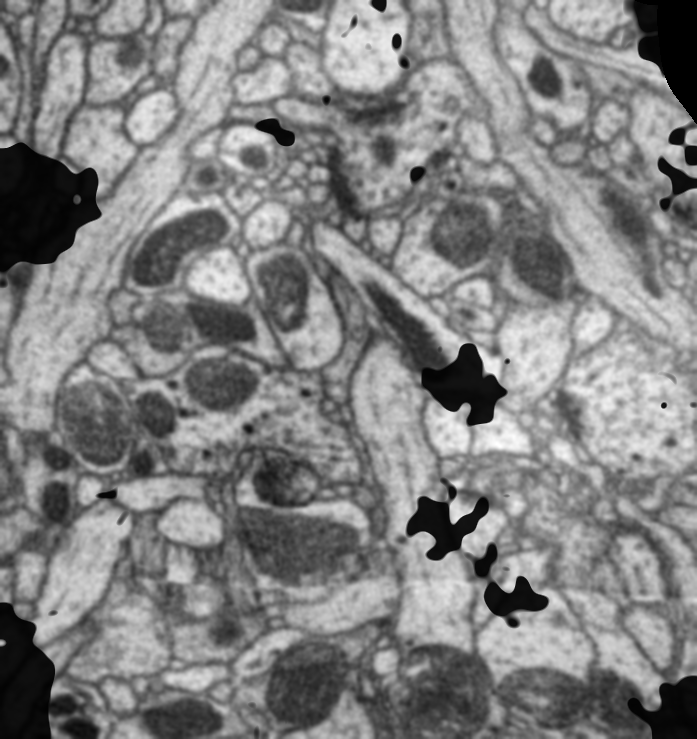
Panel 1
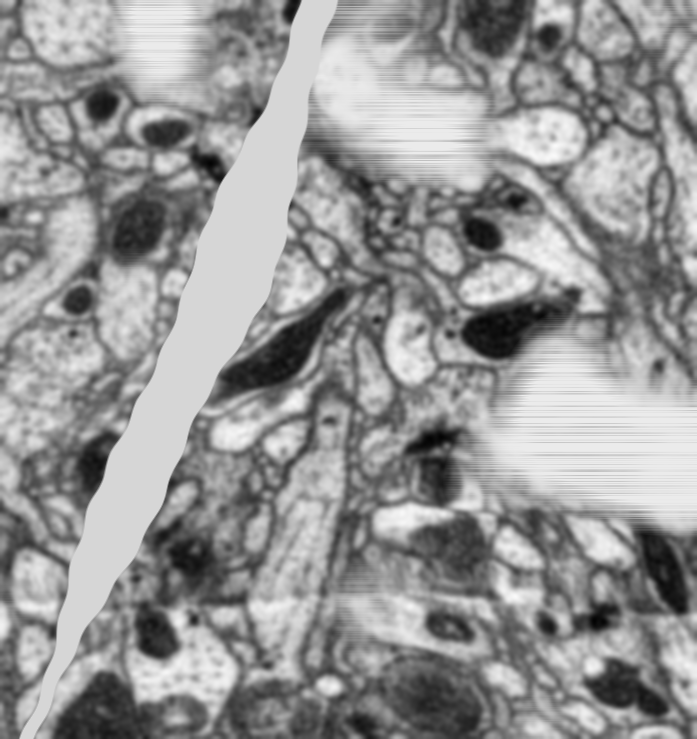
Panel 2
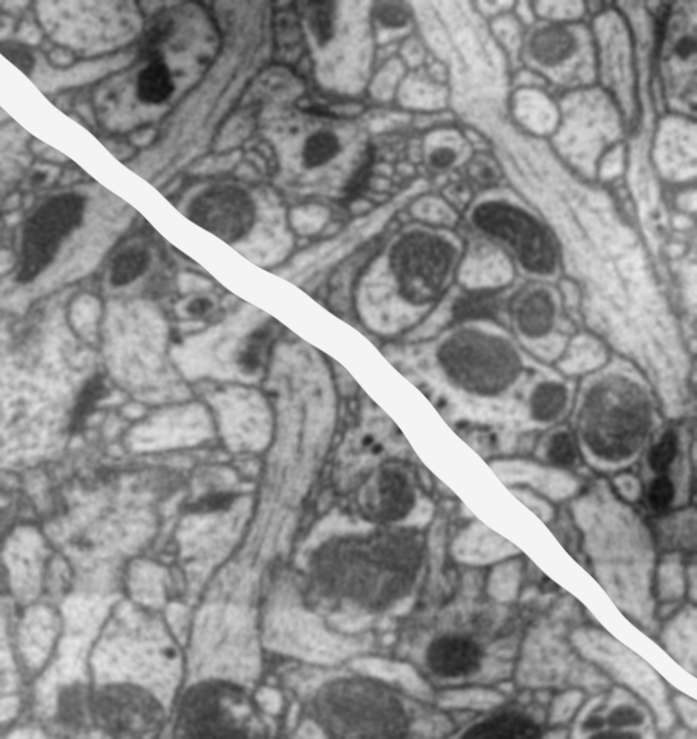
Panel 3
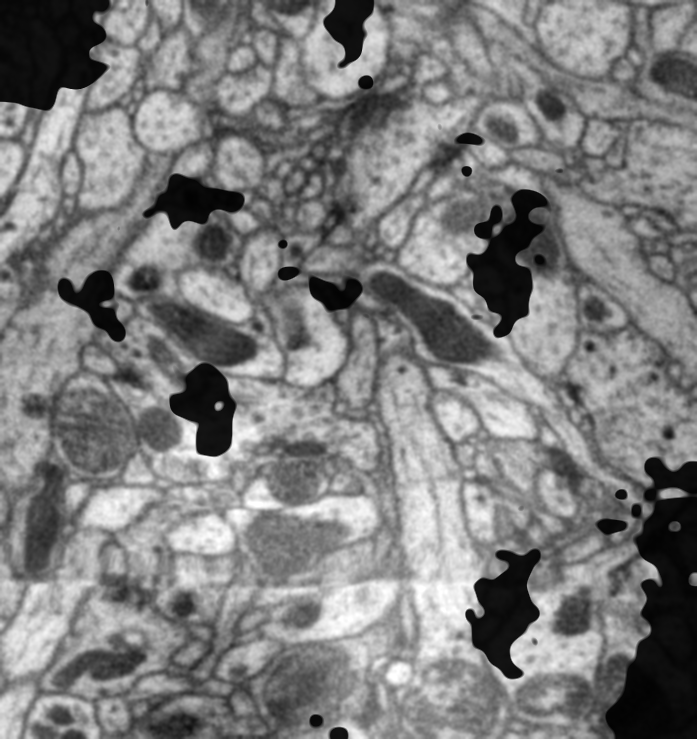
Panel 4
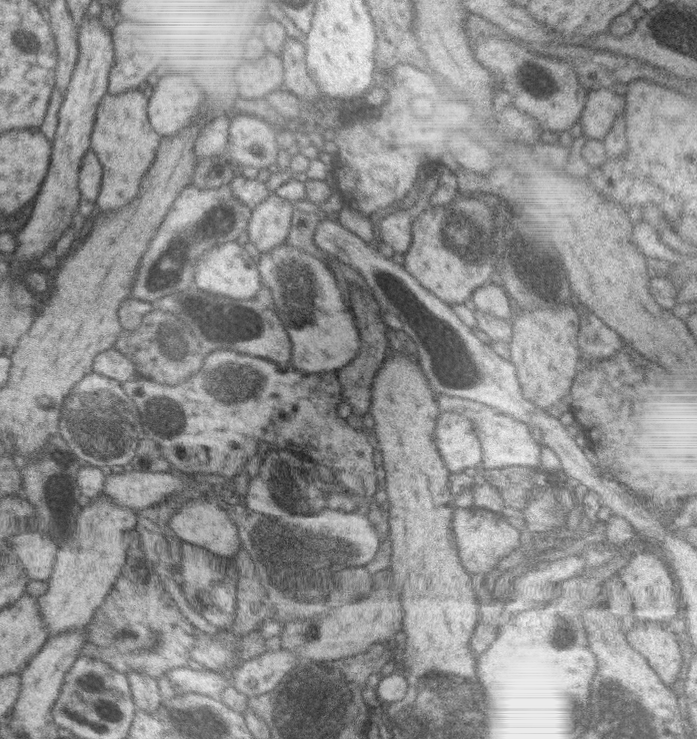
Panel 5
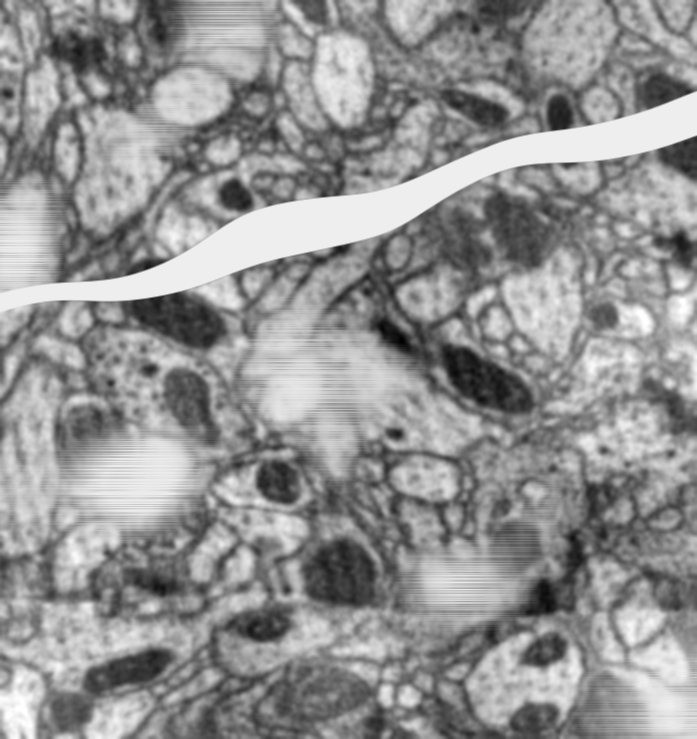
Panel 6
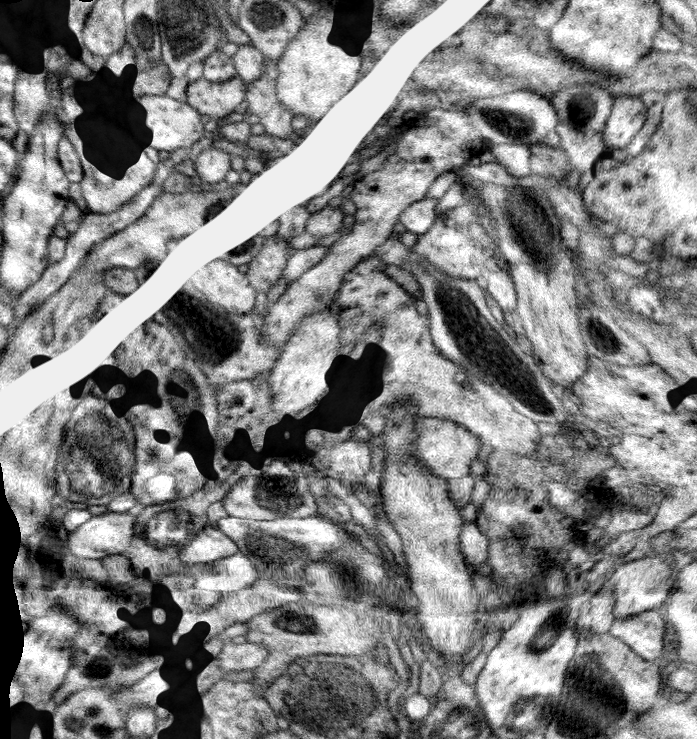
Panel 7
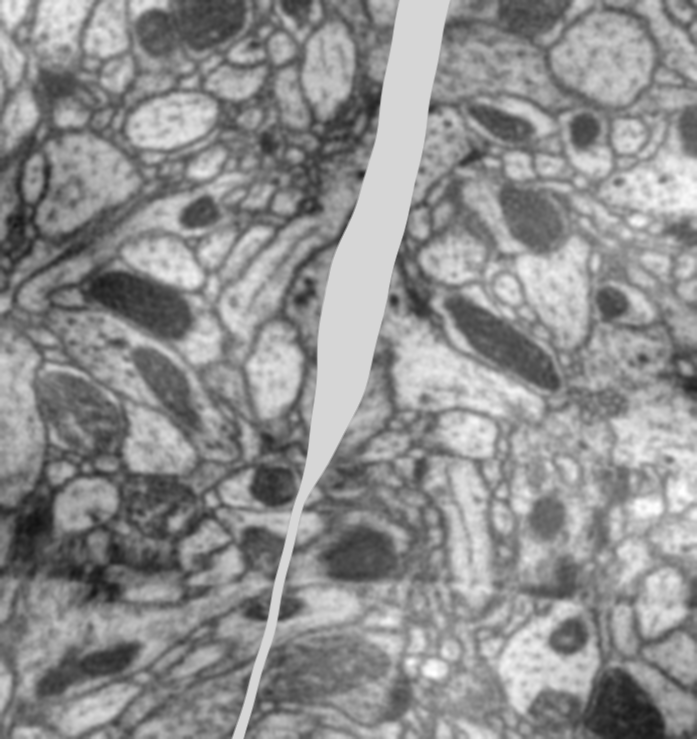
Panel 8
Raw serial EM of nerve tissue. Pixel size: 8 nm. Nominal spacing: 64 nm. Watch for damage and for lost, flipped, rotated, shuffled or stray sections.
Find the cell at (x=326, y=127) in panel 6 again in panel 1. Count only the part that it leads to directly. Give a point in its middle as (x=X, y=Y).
(x=303, y=61)

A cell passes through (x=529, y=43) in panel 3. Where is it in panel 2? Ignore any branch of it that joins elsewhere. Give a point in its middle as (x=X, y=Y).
(x=632, y=107)

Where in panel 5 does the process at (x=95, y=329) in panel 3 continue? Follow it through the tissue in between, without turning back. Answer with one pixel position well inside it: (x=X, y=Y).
(x=594, y=341)

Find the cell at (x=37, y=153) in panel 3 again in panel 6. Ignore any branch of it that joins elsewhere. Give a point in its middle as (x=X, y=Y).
(x=598, y=104)

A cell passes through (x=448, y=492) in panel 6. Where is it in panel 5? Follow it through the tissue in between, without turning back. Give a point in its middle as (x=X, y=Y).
(x=457, y=445)

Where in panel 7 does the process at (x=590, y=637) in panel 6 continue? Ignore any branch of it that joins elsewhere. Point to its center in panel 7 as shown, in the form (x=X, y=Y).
(x=601, y=605)

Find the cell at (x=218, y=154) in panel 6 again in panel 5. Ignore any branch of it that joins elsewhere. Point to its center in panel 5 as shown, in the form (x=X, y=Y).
(x=249, y=141)

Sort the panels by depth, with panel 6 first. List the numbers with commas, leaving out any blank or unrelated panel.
6, 8, 7, 2, 4, 5, 1, 3

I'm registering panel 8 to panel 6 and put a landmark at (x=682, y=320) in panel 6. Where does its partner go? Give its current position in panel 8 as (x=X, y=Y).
(x=687, y=307)

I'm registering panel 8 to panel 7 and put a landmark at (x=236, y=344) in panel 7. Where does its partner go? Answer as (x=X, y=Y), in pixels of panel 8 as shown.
(x=198, y=323)

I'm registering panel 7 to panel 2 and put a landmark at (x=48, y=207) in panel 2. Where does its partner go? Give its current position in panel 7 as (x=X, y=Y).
(x=617, y=234)

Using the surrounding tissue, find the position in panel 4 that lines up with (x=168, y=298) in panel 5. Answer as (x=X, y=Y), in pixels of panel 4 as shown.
(x=156, y=306)

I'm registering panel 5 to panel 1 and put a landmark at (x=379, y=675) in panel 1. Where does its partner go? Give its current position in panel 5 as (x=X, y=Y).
(x=383, y=702)

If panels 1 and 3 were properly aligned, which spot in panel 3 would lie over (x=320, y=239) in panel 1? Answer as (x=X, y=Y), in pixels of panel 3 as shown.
(x=381, y=223)

